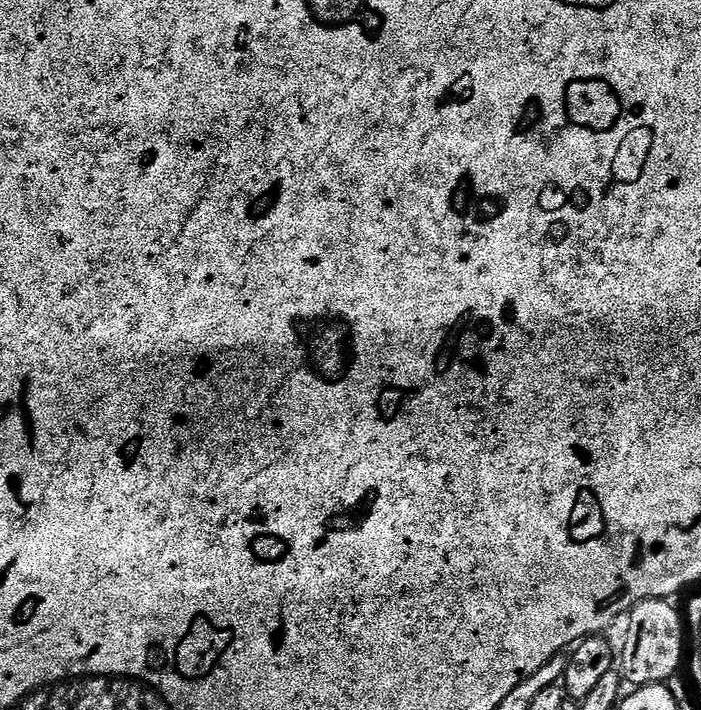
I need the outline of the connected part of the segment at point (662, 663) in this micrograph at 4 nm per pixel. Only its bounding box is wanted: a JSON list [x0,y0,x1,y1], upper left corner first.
[618,599,684,686]

